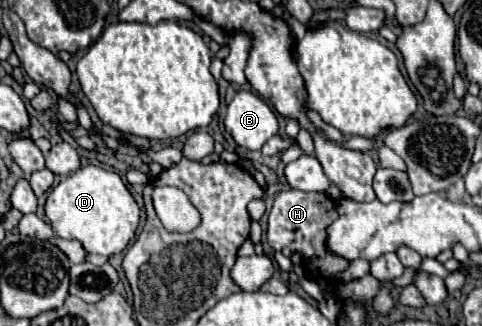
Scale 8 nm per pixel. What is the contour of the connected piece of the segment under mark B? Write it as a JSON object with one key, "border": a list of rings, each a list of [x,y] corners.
{"border":[[[238,91],[234,95],[224,125],[240,147],[252,151],[258,151],[280,127],[270,105],[252,91]]]}

